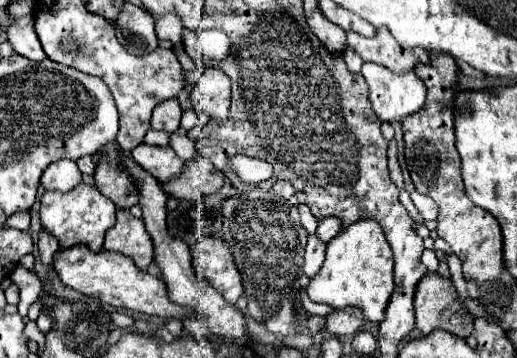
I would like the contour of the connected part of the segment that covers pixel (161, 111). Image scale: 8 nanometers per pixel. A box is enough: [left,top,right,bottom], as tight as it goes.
[151,99,181,133]

